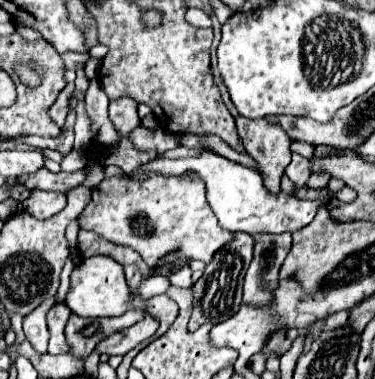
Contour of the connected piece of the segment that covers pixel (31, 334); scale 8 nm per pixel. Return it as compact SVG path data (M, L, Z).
M53 296L53 298L47 300L47 302L43 302L39 308L35 308L29 316L23 318L23 332L25 332L25 338L31 342L31 346L33 346L39 354L47 354L49 332L47 332L45 316L47 316L47 312L53 308L55 302L57 302L57 296Z

